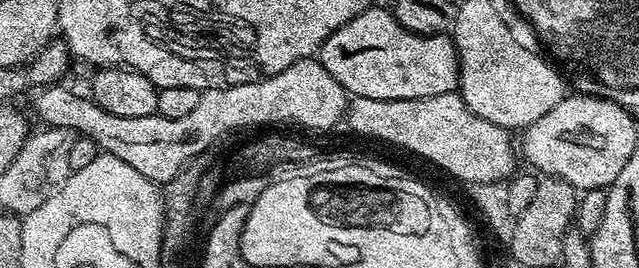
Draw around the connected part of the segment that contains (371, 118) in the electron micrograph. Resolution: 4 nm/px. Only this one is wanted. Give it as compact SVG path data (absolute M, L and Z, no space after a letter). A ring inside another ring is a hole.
M459 91L438 94L434 98L414 98L413 100L379 100L378 98L362 98L361 96L352 96L348 101L348 111L346 113L346 125L352 132L357 132L360 136L369 136L372 140L385 140L388 144L397 144L400 148L405 148L408 152L413 152L416 156L421 156L424 160L429 160L432 164L437 164L444 172L449 172L452 176L457 176L460 180L465 180L468 186L477 184L498 183L507 181L509 177L517 171L516 156L518 160L518 148L512 145L513 133L502 126L494 126L494 122L486 122L486 118L478 118L470 106L466 106L464 99L460 97Z

